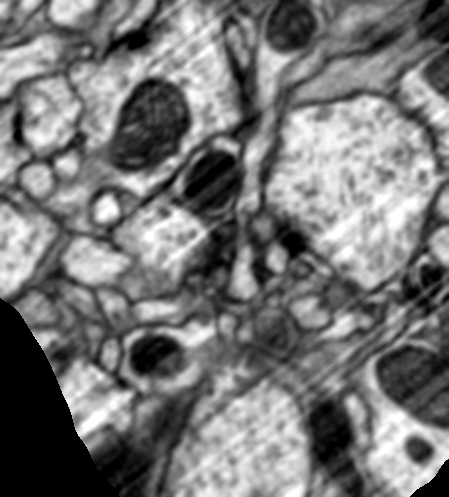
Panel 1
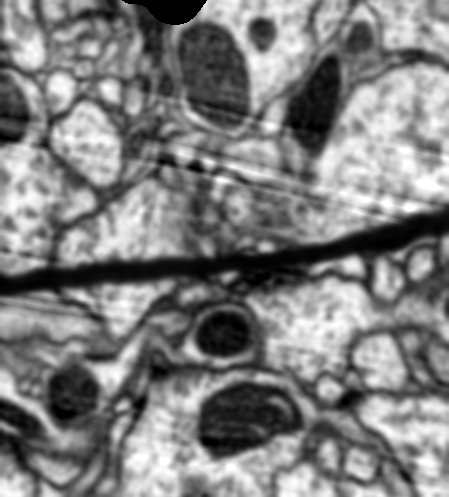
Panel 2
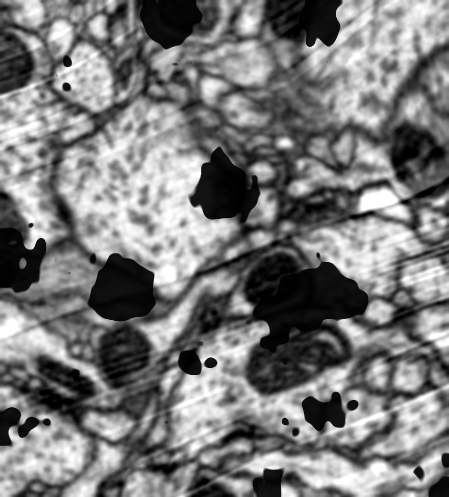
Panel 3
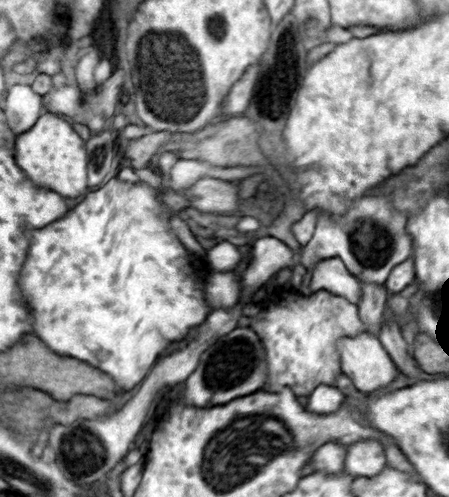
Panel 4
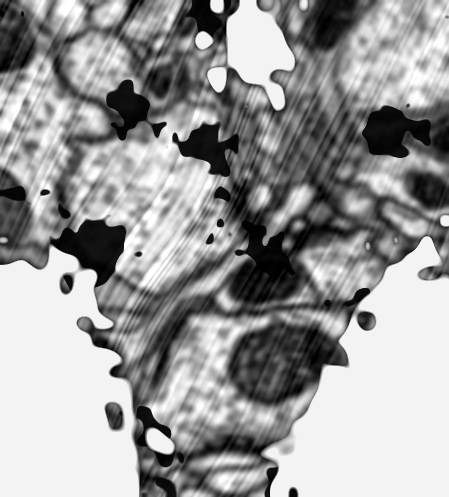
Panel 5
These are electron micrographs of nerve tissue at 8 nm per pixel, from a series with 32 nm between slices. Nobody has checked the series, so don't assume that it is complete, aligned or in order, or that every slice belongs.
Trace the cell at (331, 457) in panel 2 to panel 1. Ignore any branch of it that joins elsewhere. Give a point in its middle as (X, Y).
(67, 165)

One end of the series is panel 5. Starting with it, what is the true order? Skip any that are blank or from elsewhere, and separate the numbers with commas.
5, 1, 4, 3, 2

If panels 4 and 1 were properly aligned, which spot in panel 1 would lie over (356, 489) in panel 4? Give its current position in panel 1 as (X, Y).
(25, 148)

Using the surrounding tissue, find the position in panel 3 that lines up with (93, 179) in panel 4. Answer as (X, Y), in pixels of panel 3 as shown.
(121, 96)

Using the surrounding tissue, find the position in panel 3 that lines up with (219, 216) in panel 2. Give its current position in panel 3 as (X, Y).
(217, 120)

